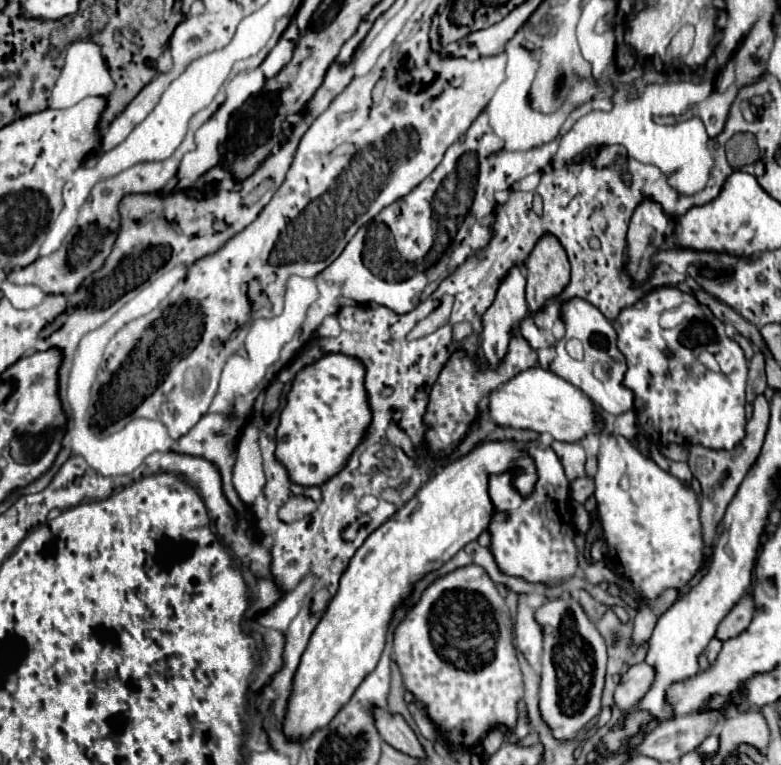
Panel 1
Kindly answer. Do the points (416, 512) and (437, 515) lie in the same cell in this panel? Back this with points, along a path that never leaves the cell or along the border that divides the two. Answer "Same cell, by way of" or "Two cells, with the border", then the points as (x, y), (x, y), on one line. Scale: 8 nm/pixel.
Same cell, by way of (426, 516)

